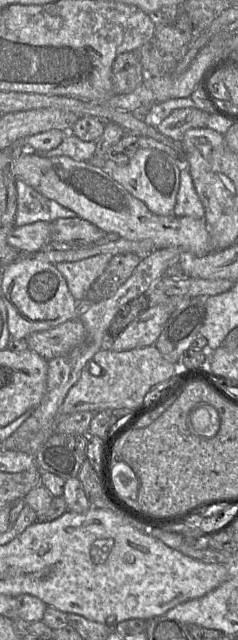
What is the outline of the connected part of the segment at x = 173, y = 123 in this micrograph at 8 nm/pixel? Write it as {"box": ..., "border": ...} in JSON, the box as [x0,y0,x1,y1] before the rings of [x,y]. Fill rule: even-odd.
{"box":[156,107,209,142],"border":[[[197,107],[176,109],[156,129],[174,141],[181,142],[187,130],[207,127],[209,115]]]}

